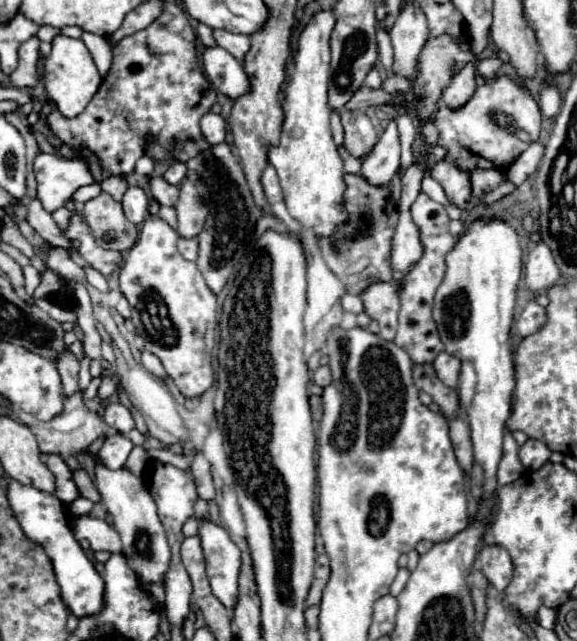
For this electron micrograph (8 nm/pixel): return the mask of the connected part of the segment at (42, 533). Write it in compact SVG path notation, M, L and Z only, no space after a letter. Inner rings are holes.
M8 478L8 502L10 502L10 508L12 508L20 528L24 530L24 534L32 542L42 546L44 552L48 554L52 568L54 568L56 582L62 590L62 600L72 610L72 614L76 614L78 618L98 614L104 604L104 598L102 598L104 596L104 580L96 572L90 558L86 558L80 544L74 540L72 530L68 526L70 516L68 516L66 506L54 494L36 490L32 486L24 486L14 478Z

